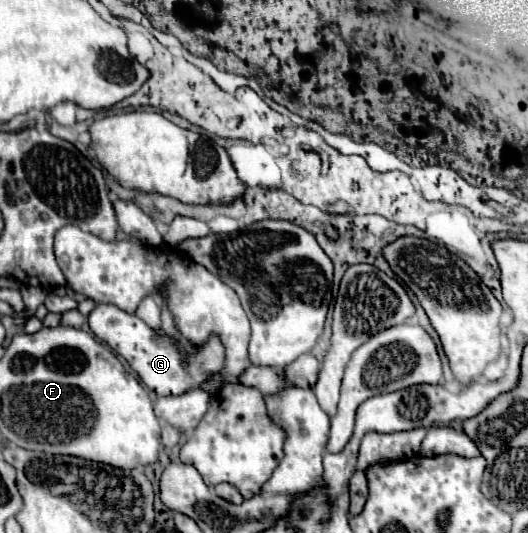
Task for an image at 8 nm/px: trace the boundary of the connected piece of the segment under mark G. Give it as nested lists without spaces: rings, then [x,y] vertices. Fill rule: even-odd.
[[[95,305],[93,311],[87,315],[89,321],[89,329],[101,339],[105,341],[115,353],[123,355],[127,359],[127,363],[131,365],[131,369],[135,369],[141,377],[141,381],[157,395],[181,395],[191,387],[199,387],[209,375],[219,373],[223,369],[223,361],[225,361],[225,353],[223,353],[223,345],[217,337],[211,337],[207,341],[207,345],[201,347],[201,353],[193,351],[187,341],[173,341],[169,337],[161,337],[157,339],[153,329],[147,327],[141,319],[137,319],[135,315],[129,315],[113,305]],[[179,347],[187,349],[187,361],[189,361],[189,369],[183,367],[183,359],[181,353],[177,351]]]

